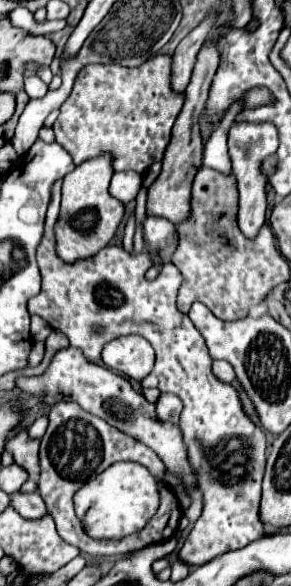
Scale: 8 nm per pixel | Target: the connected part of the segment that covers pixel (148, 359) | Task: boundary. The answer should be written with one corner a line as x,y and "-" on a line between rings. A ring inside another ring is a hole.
121,336
103,348
103,364
113,372
129,372
137,380
145,378
155,364
155,352
141,336

